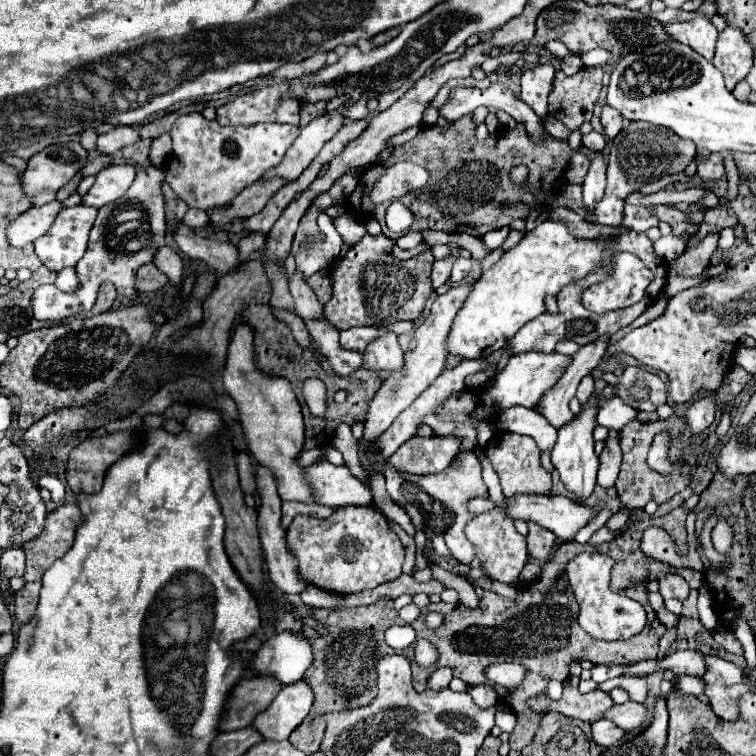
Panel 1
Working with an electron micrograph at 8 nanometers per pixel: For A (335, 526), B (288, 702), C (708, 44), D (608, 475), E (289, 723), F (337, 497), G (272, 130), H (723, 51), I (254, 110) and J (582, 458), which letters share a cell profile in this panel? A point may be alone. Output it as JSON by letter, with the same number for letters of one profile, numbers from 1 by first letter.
{"A":1,"B":2,"C":3,"D":4,"E":2,"F":5,"G":6,"H":7,"I":8,"J":9}

